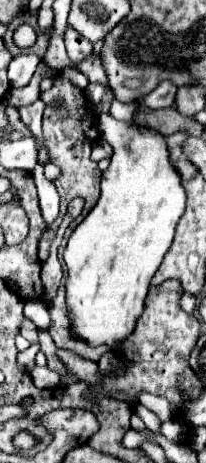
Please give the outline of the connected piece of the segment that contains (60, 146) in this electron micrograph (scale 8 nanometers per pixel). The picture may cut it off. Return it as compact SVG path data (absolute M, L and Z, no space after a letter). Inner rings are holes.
M58 74L54 78L53 88L49 92L41 92L41 100L47 104L43 112L43 138L49 150L49 160L61 170L59 178L55 180L55 188L61 196L61 214L65 210L63 202L73 200L75 196L85 198L89 212L99 200L99 182L101 182L101 170L97 168L97 162L93 162L89 156L93 142L99 138L97 116L91 110L83 108L85 104L89 104L83 90L67 80L63 82ZM59 90L63 94L59 94ZM57 100L61 102L61 106L51 106Z

